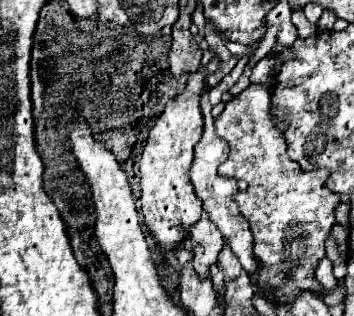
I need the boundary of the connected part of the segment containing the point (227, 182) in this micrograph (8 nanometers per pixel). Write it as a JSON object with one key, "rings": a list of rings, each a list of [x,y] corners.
{"rings":[[[204,89],[200,105],[202,105],[202,115],[204,115],[204,133],[202,133],[202,139],[194,147],[194,161],[192,161],[192,169],[190,169],[190,179],[194,183],[196,195],[202,201],[204,213],[220,229],[220,233],[226,237],[226,241],[230,243],[234,255],[240,259],[242,267],[250,273],[250,279],[256,285],[258,283],[258,261],[254,259],[254,253],[252,253],[252,233],[250,233],[248,221],[244,221],[244,217],[240,217],[236,201],[232,199],[234,193],[238,191],[238,183],[236,183],[236,179],[222,177],[218,173],[218,165],[222,165],[228,159],[228,145],[224,145],[224,141],[220,141],[220,137],[216,137],[214,117],[210,113],[212,105],[208,101],[208,89]]]}

